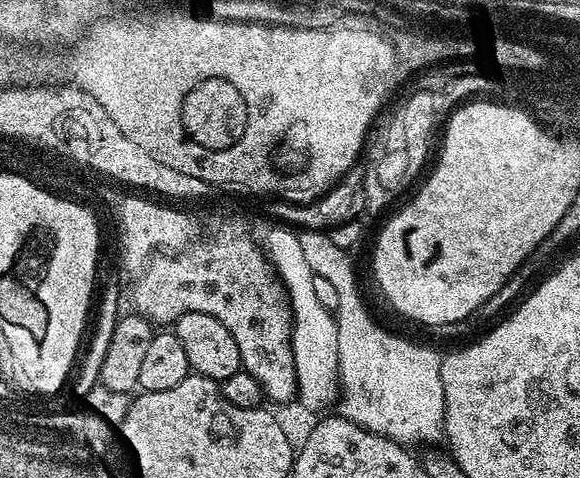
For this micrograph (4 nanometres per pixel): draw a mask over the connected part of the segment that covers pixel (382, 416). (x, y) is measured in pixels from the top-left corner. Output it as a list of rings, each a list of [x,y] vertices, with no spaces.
[[[302,230],[299,234],[299,245],[303,245],[303,254],[307,257],[307,263],[313,270],[314,275],[321,275],[335,285],[339,296],[339,309],[335,312],[337,328],[339,329],[339,398],[335,404],[336,414],[351,420],[355,425],[366,427],[371,433],[379,433],[388,439],[395,439],[402,445],[414,445],[413,443],[433,443],[445,434],[445,398],[443,397],[443,377],[441,376],[442,356],[437,355],[433,347],[424,347],[421,343],[412,343],[409,339],[404,339],[401,335],[392,335],[389,331],[384,331],[375,320],[369,316],[369,311],[365,308],[365,303],[361,300],[361,295],[357,292],[357,275],[353,272],[353,263],[349,260],[350,252],[331,241],[331,237],[324,230]]]

